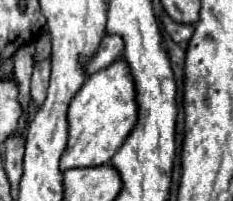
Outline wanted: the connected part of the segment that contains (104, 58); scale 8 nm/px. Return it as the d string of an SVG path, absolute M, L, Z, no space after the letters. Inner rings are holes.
M106 34L100 42L100 48L98 48L94 60L88 62L86 74L94 74L94 72L106 68L110 62L114 62L120 56L120 50L124 50L124 40L116 38L116 34Z

